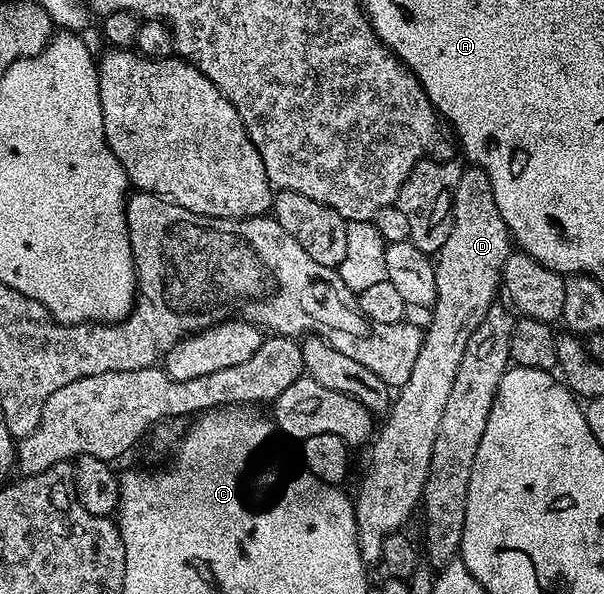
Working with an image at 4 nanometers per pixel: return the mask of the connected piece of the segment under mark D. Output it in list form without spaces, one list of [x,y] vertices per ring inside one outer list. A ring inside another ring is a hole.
[[[465,166],[458,181],[458,189],[452,198],[451,221],[450,237],[446,237],[446,245],[442,245],[434,259],[437,297],[430,308],[432,320],[424,331],[424,344],[418,353],[418,361],[414,363],[414,373],[410,375],[410,381],[406,381],[391,400],[391,410],[386,415],[388,421],[381,431],[379,428],[371,444],[372,460],[369,461],[368,472],[360,483],[360,492],[354,495],[356,526],[360,532],[360,556],[368,565],[381,562],[386,537],[399,532],[404,527],[403,523],[415,511],[417,514],[421,506],[426,477],[430,473],[430,457],[434,453],[434,439],[438,437],[438,425],[441,424],[442,413],[446,409],[446,397],[450,397],[454,377],[458,377],[458,365],[462,365],[462,353],[466,353],[466,345],[470,345],[474,329],[482,325],[482,317],[486,317],[488,310],[493,307],[495,299],[492,298],[496,295],[496,289],[498,293],[501,286],[503,267],[514,251],[514,240],[508,233],[506,221],[502,221],[502,213],[498,213],[490,181],[480,167]]]

